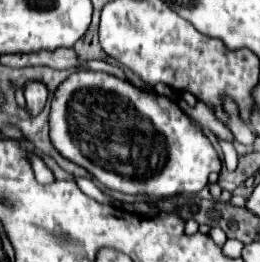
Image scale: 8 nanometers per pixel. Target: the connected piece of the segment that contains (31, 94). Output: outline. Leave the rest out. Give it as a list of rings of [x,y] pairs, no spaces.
[[[32,82],[24,88],[24,96],[26,96],[26,112],[28,116],[38,116],[48,100],[48,88],[42,82]]]

